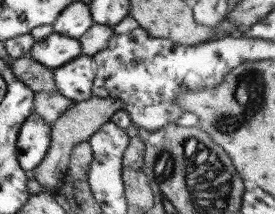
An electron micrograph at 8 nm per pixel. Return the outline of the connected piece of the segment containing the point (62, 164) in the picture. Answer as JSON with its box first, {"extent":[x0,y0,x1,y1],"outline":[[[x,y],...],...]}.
{"extent":[32,97,124,191],"outline":[[[95,97],[74,102],[55,122],[50,125],[50,143],[42,161],[32,170],[33,178],[48,191],[54,191],[62,183],[68,167],[69,151],[72,146],[86,141],[99,127],[110,120],[116,110],[124,108],[119,99],[113,97]]]}

